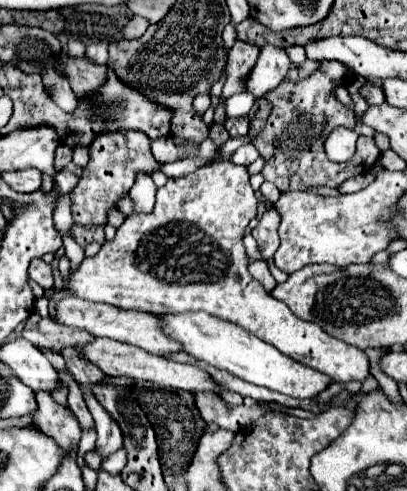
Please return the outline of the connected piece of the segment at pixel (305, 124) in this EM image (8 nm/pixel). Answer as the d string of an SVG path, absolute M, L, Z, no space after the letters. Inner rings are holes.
M322 60L318 70L310 74L306 80L300 82L288 82L284 80L278 88L270 90L264 98L272 104L270 116L264 124L264 128L252 136L252 144L260 152L260 156L266 160L266 166L262 168L264 180L276 184L282 192L286 190L306 190L310 186L330 186L336 188L344 180L364 174L372 168L372 164L380 158L380 150L374 144L374 140L360 136L356 142L354 156L344 162L336 164L328 160L324 152L324 142L328 134L338 128L354 128L354 122L350 122L350 108L346 108L338 98L334 88L342 86L346 82L346 76L352 72L342 62L326 62Z

